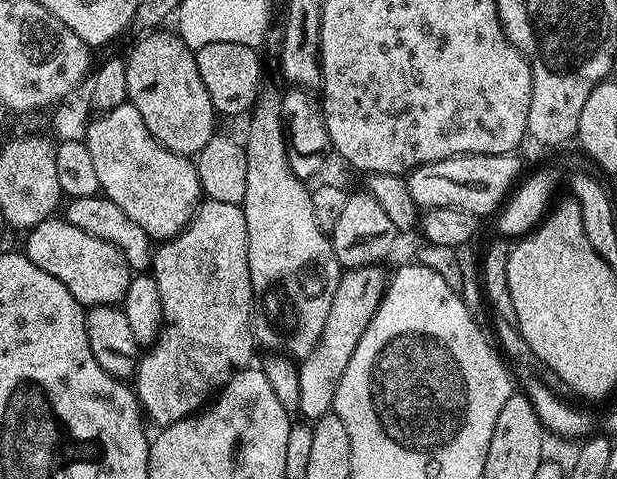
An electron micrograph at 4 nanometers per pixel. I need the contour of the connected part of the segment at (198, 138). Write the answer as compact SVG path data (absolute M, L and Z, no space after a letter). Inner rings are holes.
M149 32L130 54L127 54L127 92L130 104L139 108L147 132L163 148L175 154L196 156L215 134L215 111L199 80L197 55L176 33Z

